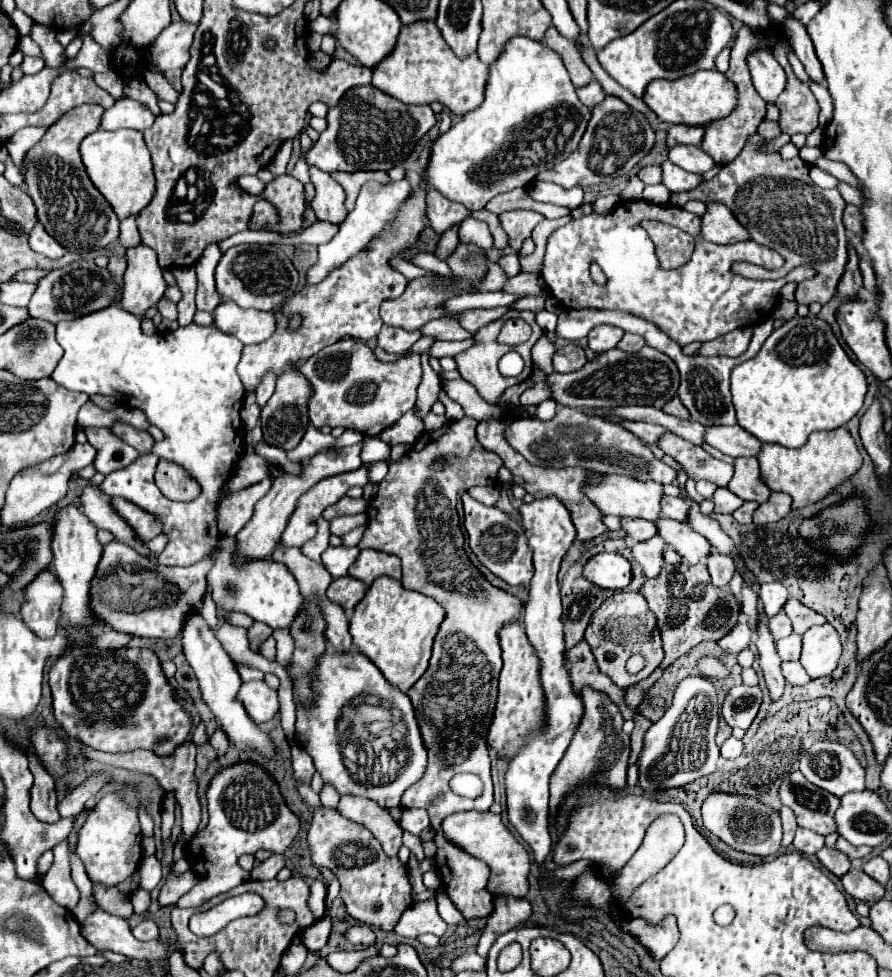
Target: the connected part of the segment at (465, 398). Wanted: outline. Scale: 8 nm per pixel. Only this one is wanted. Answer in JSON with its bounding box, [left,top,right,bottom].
[447,379,503,422]

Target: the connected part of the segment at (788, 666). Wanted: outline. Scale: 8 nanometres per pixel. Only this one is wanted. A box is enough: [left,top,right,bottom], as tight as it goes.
[781,661,809,685]

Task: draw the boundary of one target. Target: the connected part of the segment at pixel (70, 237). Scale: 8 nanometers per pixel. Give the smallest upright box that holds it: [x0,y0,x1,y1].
[23,105,119,253]

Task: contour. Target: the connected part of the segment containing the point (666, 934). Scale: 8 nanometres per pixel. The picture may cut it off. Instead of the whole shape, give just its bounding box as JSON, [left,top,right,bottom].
[623,915,679,959]

